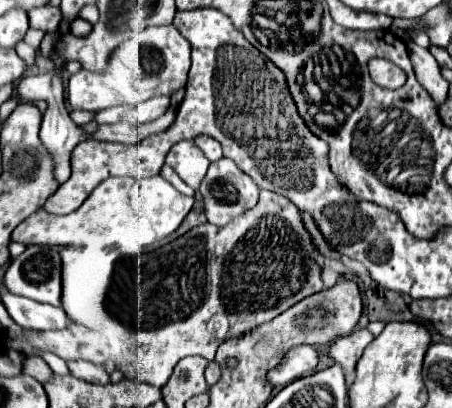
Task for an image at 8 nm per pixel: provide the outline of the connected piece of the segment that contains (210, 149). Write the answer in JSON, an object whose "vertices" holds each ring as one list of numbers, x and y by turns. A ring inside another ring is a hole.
{"vertices":[[198,136,194,142,196,142,196,146,206,154,206,158,208,158,210,162,216,162,216,160,222,158,222,146,220,146,214,138]]}

